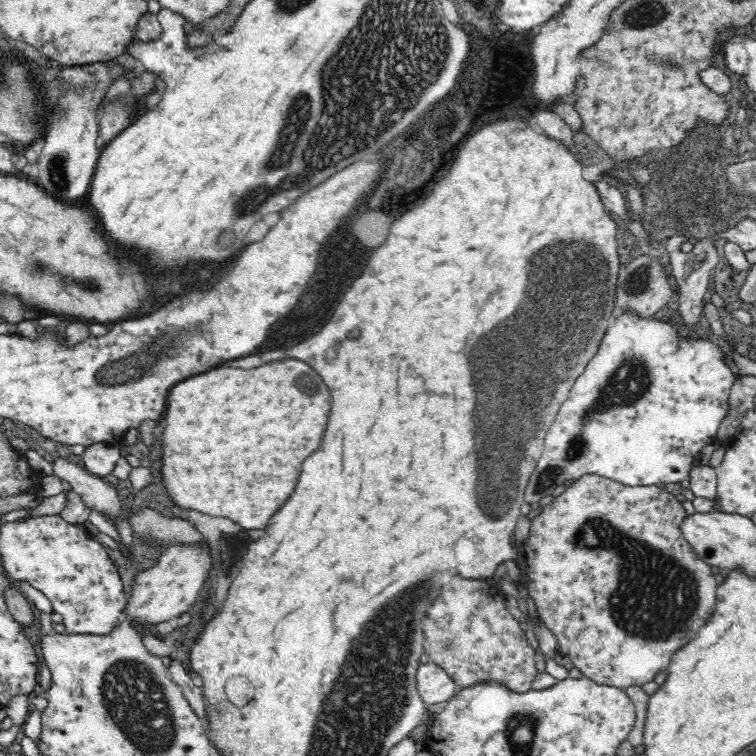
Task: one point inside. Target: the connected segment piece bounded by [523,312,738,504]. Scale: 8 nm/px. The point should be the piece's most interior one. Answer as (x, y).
(679, 399)

